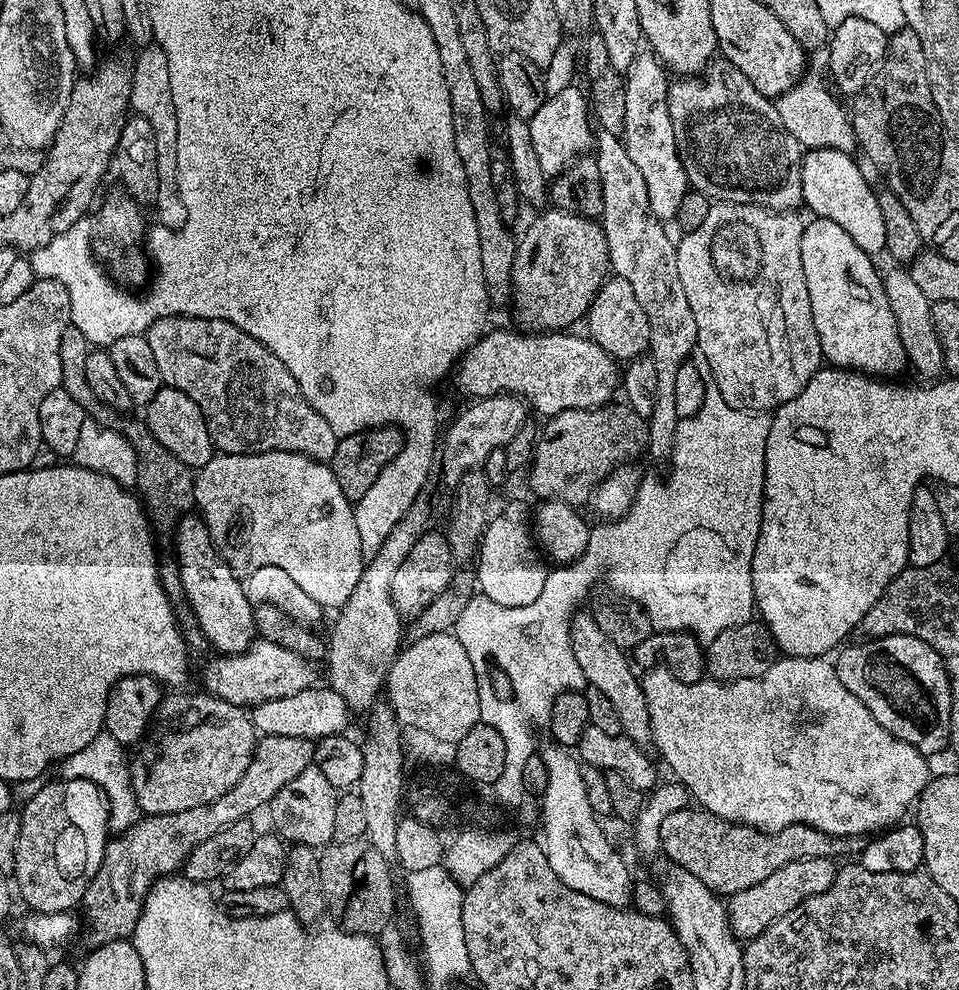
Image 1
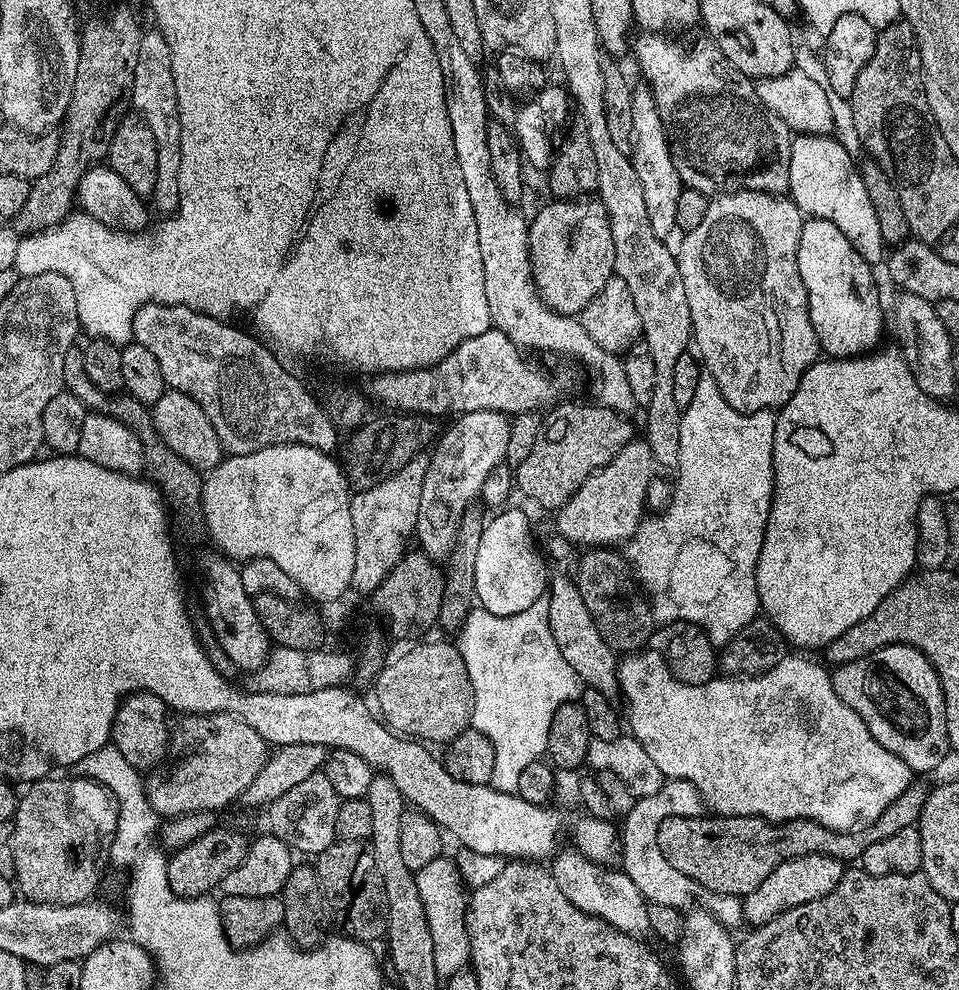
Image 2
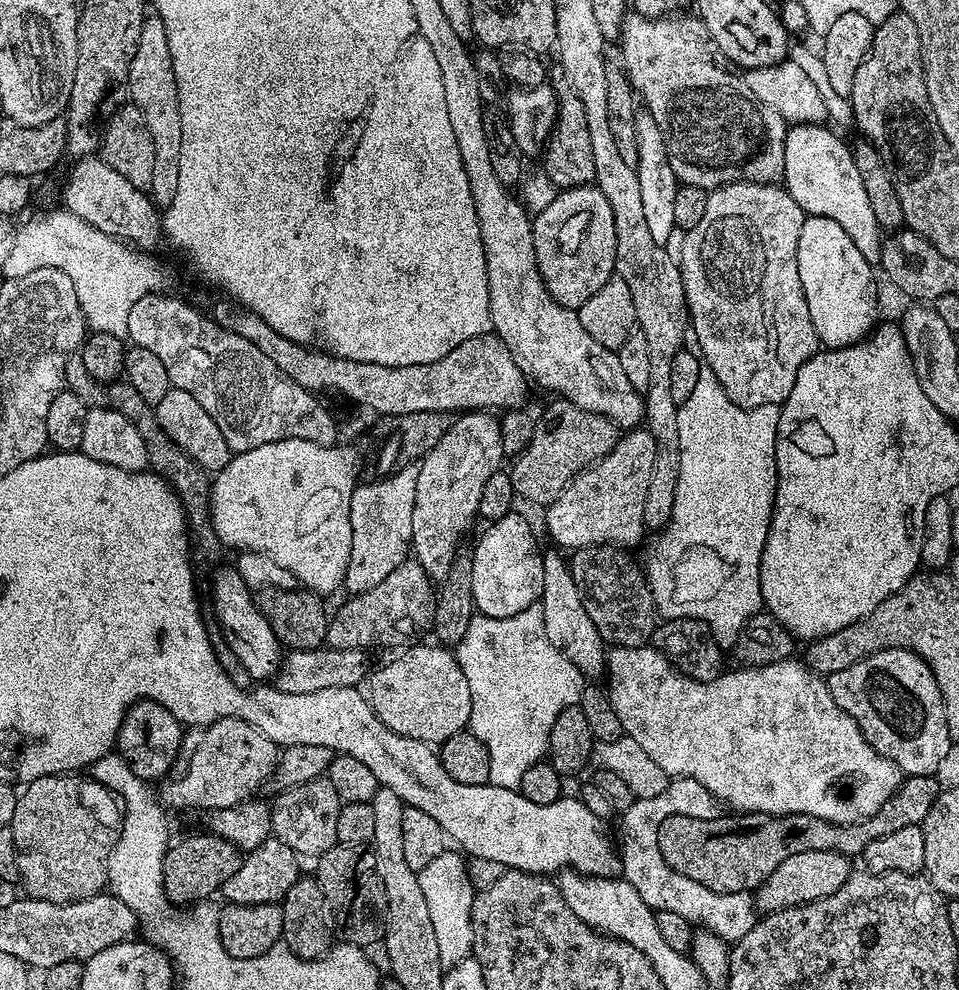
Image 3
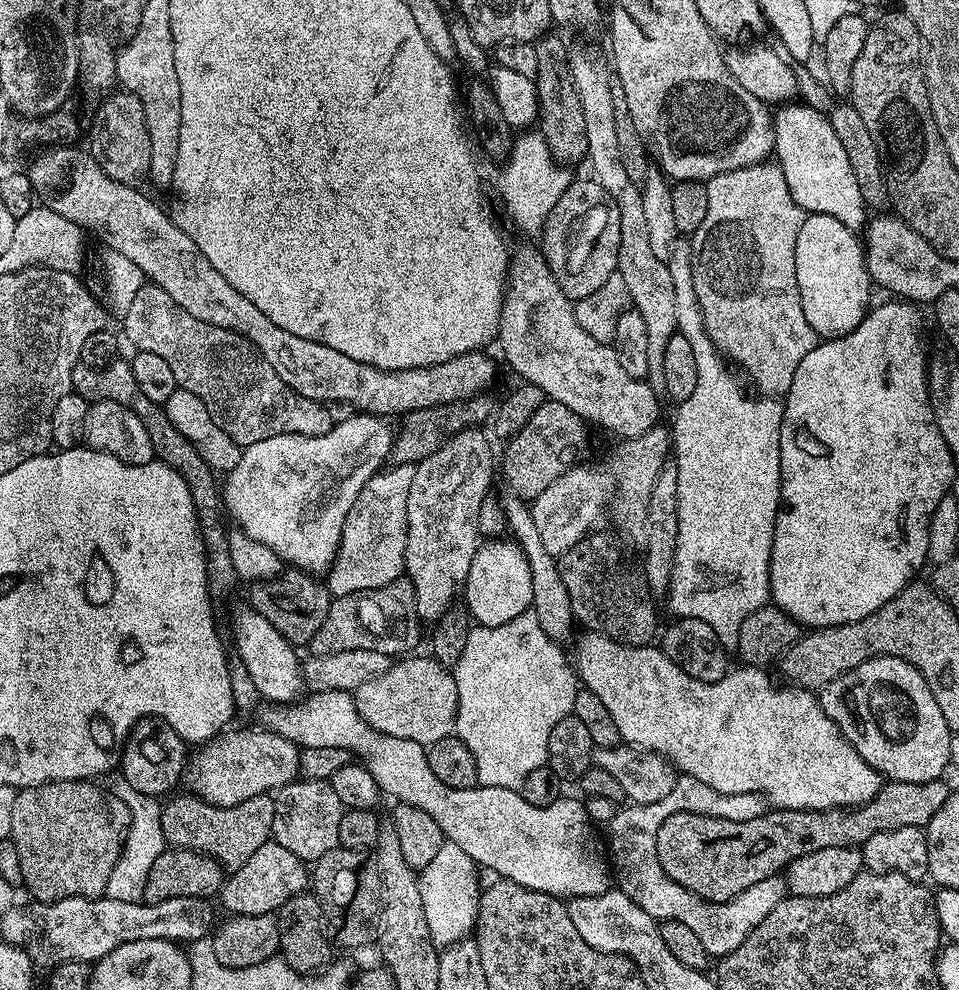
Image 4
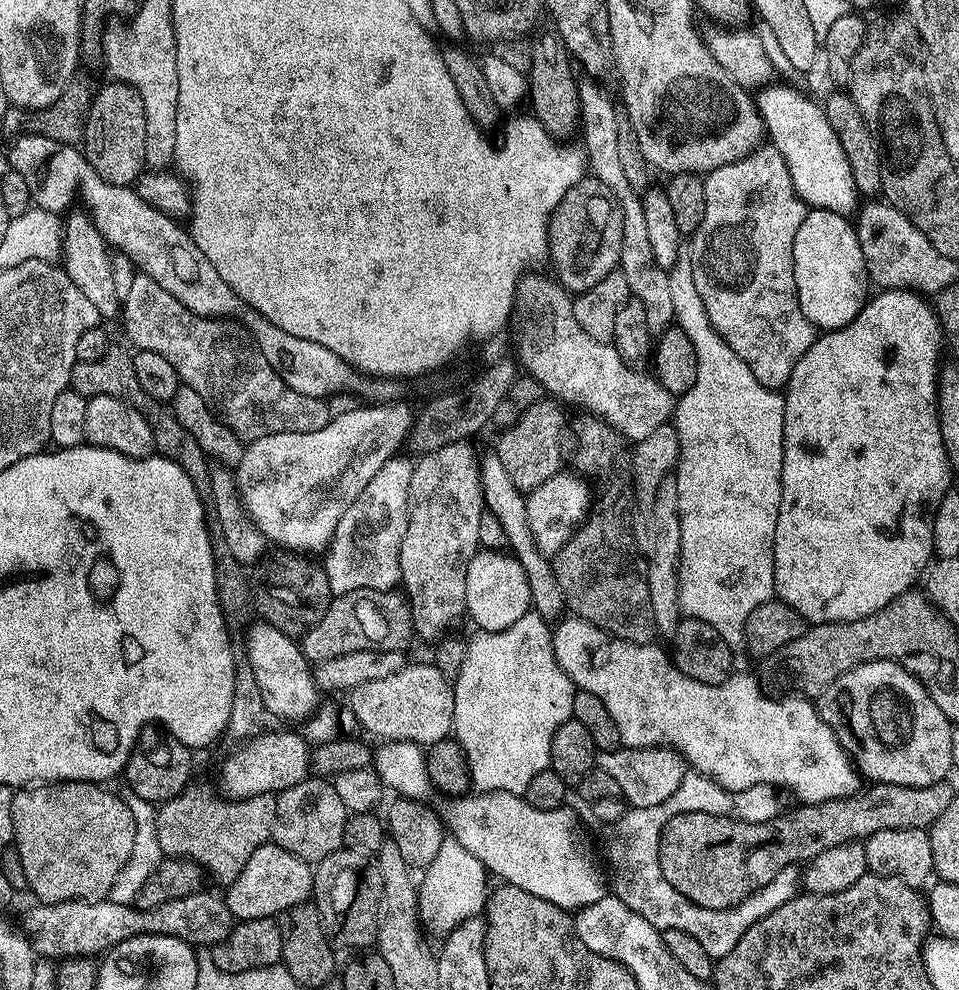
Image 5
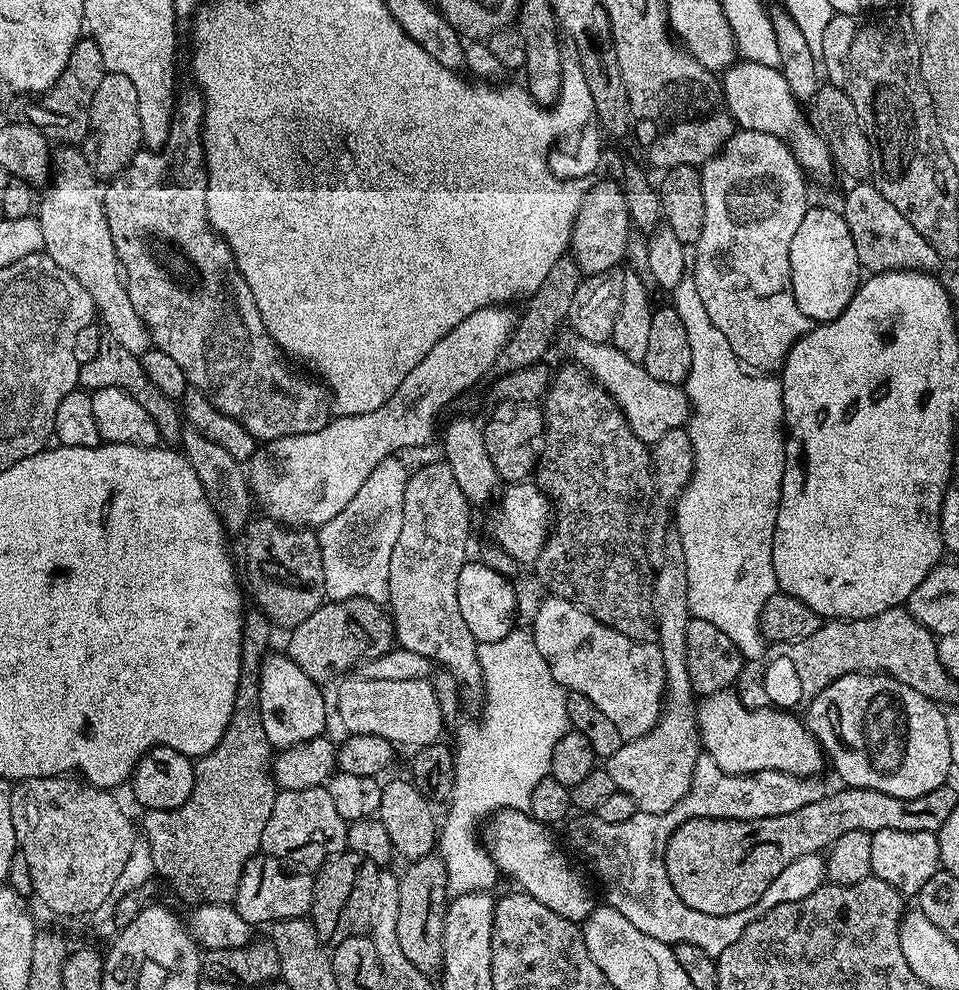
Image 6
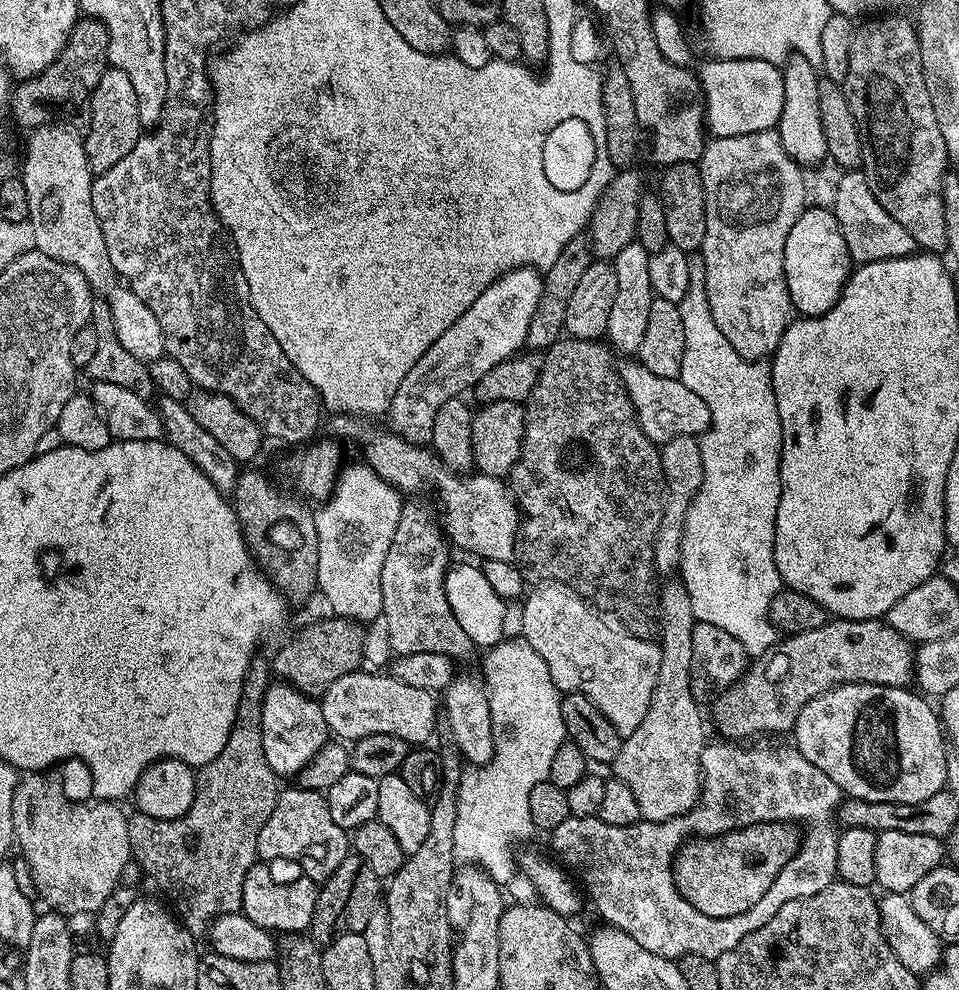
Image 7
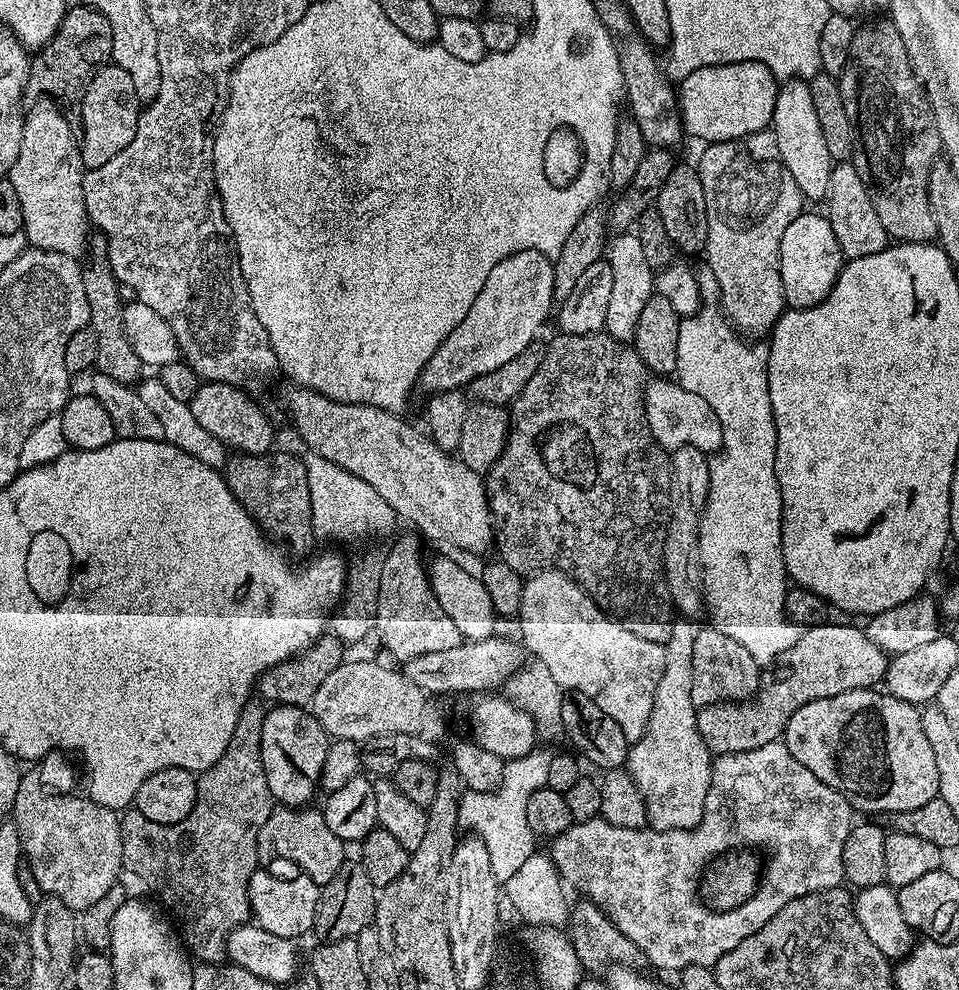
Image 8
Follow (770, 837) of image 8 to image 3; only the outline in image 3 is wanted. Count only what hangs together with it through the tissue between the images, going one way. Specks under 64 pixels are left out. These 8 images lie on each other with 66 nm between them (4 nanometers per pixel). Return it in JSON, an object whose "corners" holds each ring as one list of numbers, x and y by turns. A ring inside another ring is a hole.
{"corners":[[678,776,669,779,666,790,662,794,654,794,654,798,641,796,633,799,620,819,620,840,618,836,618,855,622,879,630,882,634,890,638,890,638,898,646,902,656,912,670,910,674,914,682,914,693,926,713,932,719,940,735,942,741,940,756,925,758,913,752,892,705,892,698,882,686,878,686,874,678,874,666,861,660,859,658,846,658,826,671,816,701,816,709,820,722,814,719,800,702,786,702,782,694,782,694,778]]}

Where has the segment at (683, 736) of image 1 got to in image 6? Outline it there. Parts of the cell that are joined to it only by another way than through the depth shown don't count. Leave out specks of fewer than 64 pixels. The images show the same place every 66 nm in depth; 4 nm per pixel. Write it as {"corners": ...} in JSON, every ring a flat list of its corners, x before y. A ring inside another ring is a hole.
{"corners":[[548,594,545,597,536,608,536,617,532,620,530,631,542,658,550,666,550,674,568,692,577,692,590,698,590,702,594,702,594,706,598,706,598,710,604,711,610,722,618,726,618,734,622,734,624,741,646,734,659,722,665,701,665,678,660,645,626,638,626,634,618,634,618,630,598,622,584,609,562,599,561,596],[732,690,715,692,697,703,696,729,700,731,700,746,707,756,714,758,714,762,718,762,722,770,735,776,750,776,762,770,778,770,805,778,816,778,821,775,819,772,826,768,824,749,812,737,811,730,801,717,799,720,791,711,777,710,771,706,753,708,734,693]]}

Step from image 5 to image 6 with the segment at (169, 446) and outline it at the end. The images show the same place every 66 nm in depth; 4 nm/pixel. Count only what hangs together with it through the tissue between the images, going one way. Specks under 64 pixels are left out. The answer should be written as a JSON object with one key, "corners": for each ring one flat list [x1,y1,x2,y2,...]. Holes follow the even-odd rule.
{"corners":[[105,334,102,338,102,346,98,348,98,355,91,362,80,365,79,387,89,393,117,388,130,394,130,398,134,398,138,402,138,406,142,406,142,410,146,410,146,414,150,414,150,418,154,418,160,431,161,441,165,445,175,445,175,440,177,443,181,439,182,412,177,401,166,398,166,394,162,394,162,390,158,390,158,386,154,386,154,382,150,382,150,378,146,378,146,370,142,370,140,357,130,354,130,350,126,350,121,344,114,342,112,336]]}

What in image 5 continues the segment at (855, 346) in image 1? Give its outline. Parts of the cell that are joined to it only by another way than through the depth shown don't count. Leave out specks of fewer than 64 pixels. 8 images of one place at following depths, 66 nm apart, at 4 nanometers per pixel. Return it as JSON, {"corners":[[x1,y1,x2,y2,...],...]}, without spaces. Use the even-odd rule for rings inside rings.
{"corners":[[812,208,806,214,806,218,802,218,802,226,798,226,798,234,794,238,794,282,798,290,798,306,802,306,802,314,806,314,808,321,818,330,831,330,846,326,861,312,870,296,870,291,868,292,870,281,868,279,868,271,864,265,864,259,862,258,862,246,858,246,858,234,853,221,847,215,834,213,826,209]]}

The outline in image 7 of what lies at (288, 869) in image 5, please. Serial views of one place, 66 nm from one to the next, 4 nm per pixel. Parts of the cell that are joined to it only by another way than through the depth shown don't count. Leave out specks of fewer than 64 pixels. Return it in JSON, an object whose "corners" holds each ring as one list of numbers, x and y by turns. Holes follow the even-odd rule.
{"corners":[[257,862,246,874,246,882,242,882,242,906,240,911,254,926,262,926,273,934,304,934,311,929,314,910,316,909,317,881,309,876,297,875,297,880,288,880,283,884,276,880,269,865]]}

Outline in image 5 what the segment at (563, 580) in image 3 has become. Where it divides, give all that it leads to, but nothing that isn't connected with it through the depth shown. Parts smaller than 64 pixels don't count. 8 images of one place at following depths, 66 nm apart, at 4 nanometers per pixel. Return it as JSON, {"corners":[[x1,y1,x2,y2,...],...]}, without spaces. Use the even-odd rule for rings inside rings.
{"corners":[[488,450,484,457,478,460,478,473,480,477,480,490,484,495,484,506,494,518,500,520,502,528,506,532,508,547,511,555,522,566,522,570,528,579,530,594,532,595,531,607,545,618,559,617,565,611,564,595,560,593,560,587,556,585,556,579,552,576,552,566,549,557,542,555,536,545,532,543,532,535,528,529,528,519,524,509,525,497,519,488,510,482,510,474,506,474,498,454,494,450]]}

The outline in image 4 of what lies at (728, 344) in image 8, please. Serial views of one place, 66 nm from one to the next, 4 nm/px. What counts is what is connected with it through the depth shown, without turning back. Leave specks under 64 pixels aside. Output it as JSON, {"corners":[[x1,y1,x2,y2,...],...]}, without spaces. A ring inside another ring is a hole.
{"corners":[[677,235,674,242,674,250,667,260,670,276,674,282,675,315,677,318,676,331,679,335,690,342,694,350,694,366,698,366,698,383,694,386,690,398,679,401,675,405,676,417,670,423,672,434,672,452,674,453,674,463,678,470,678,540,676,542,676,553,672,563,672,573,670,574,670,586,666,603,673,613,673,617,698,618,718,634,718,642,729,650,735,650,738,646,738,630,742,630,742,622,754,614,754,610,764,607,769,603,770,593,770,554,772,553,772,543,774,542,774,526,776,516,780,513,780,435,782,434,782,418,784,417,784,406,779,399,744,393,742,385,736,381,737,373,726,363,725,357,717,352,716,344,706,334,706,326,702,322,702,310,698,306,698,296,694,294,694,274,692,270,692,242,687,235]]}

